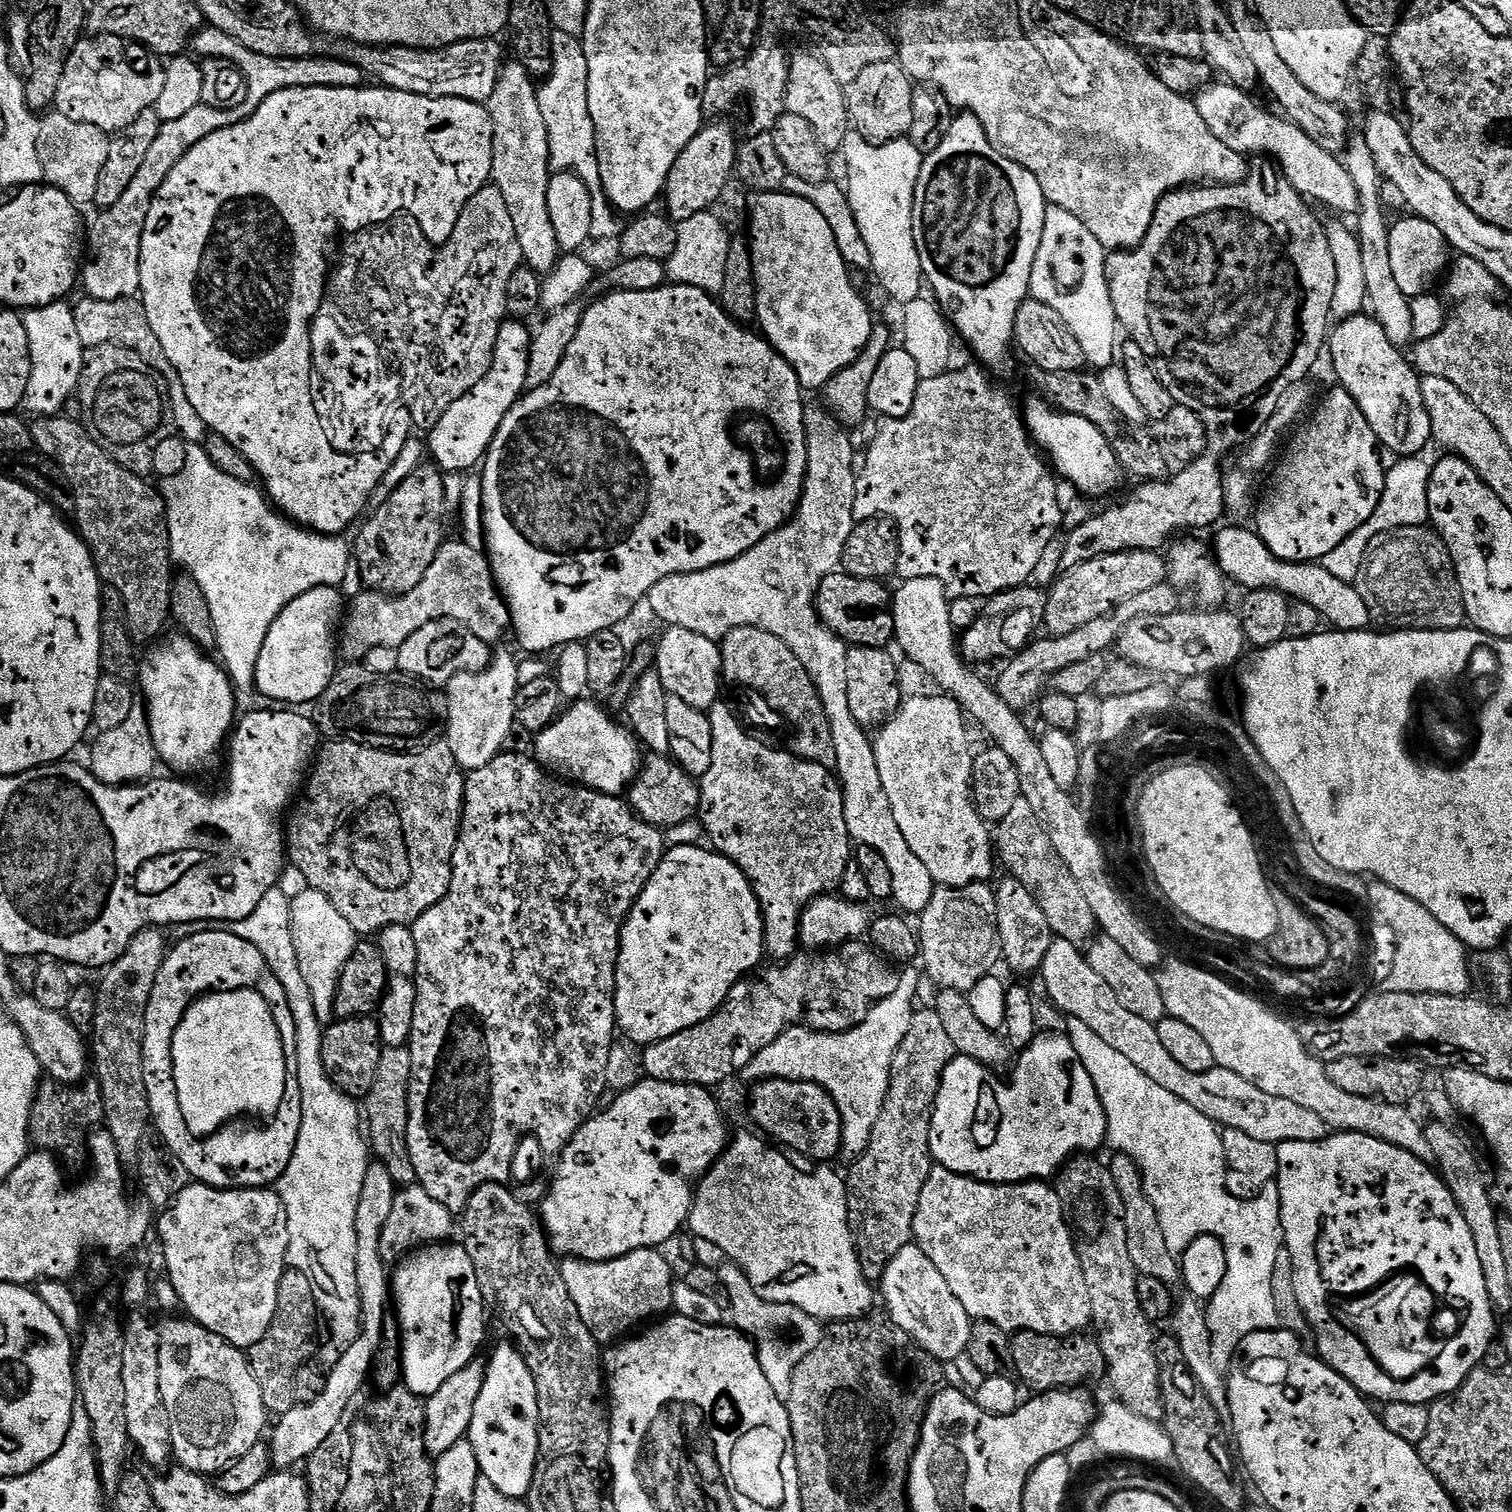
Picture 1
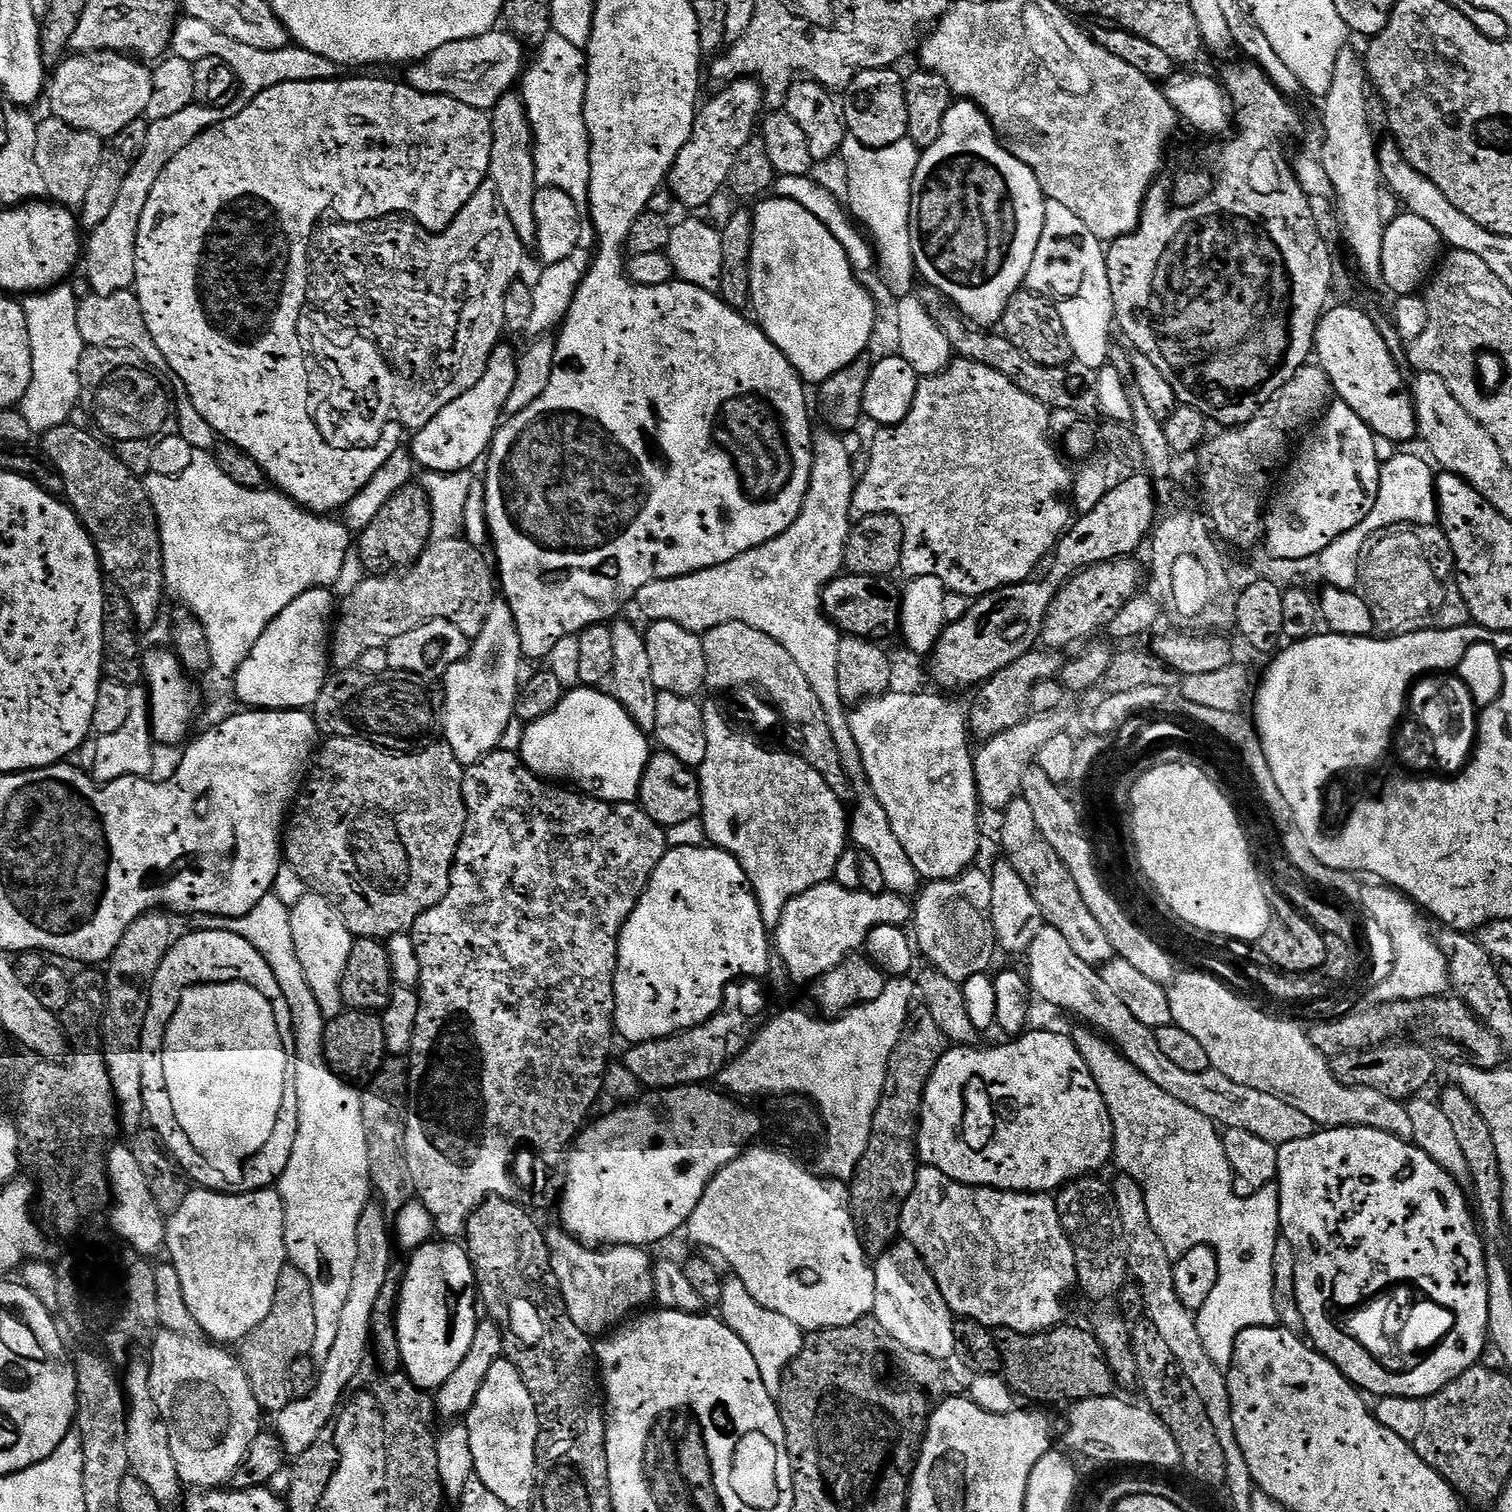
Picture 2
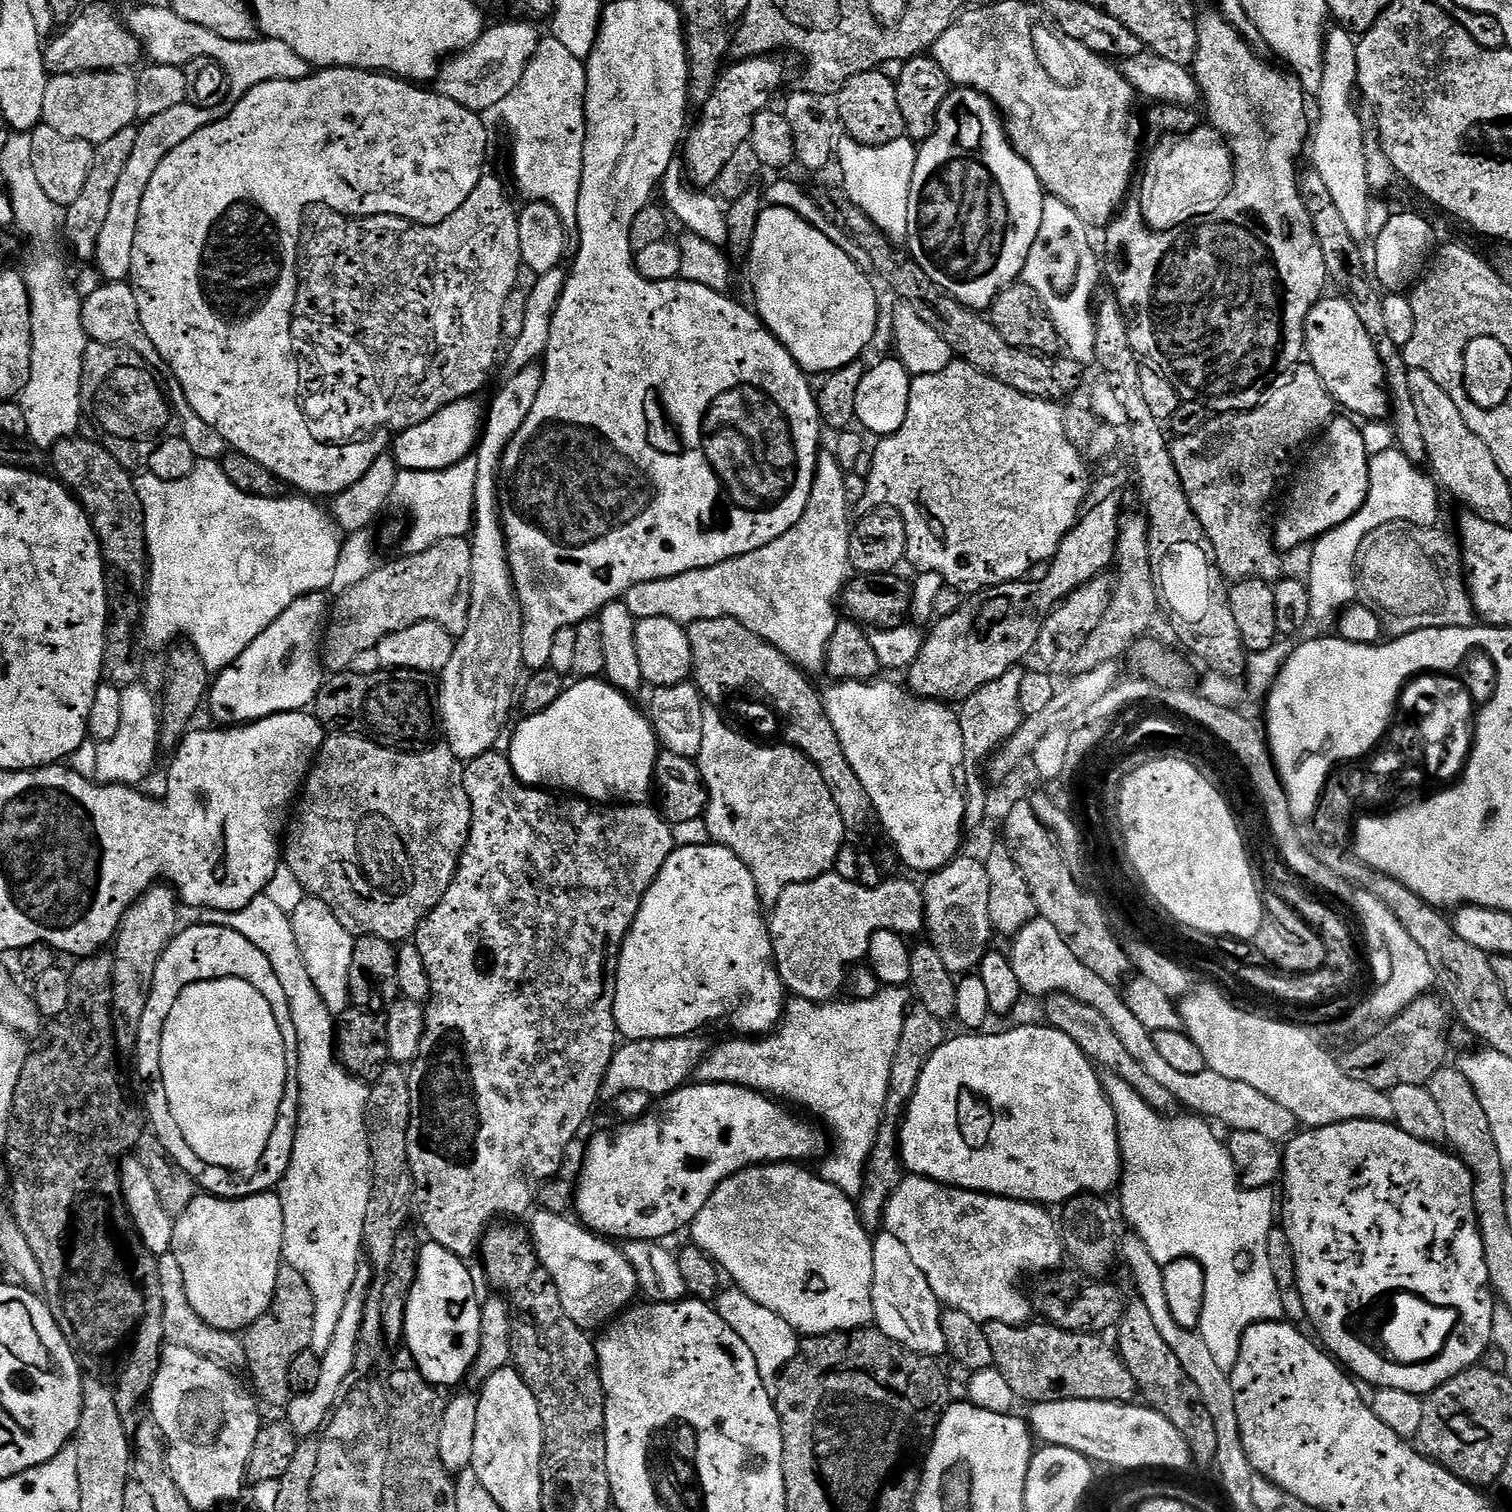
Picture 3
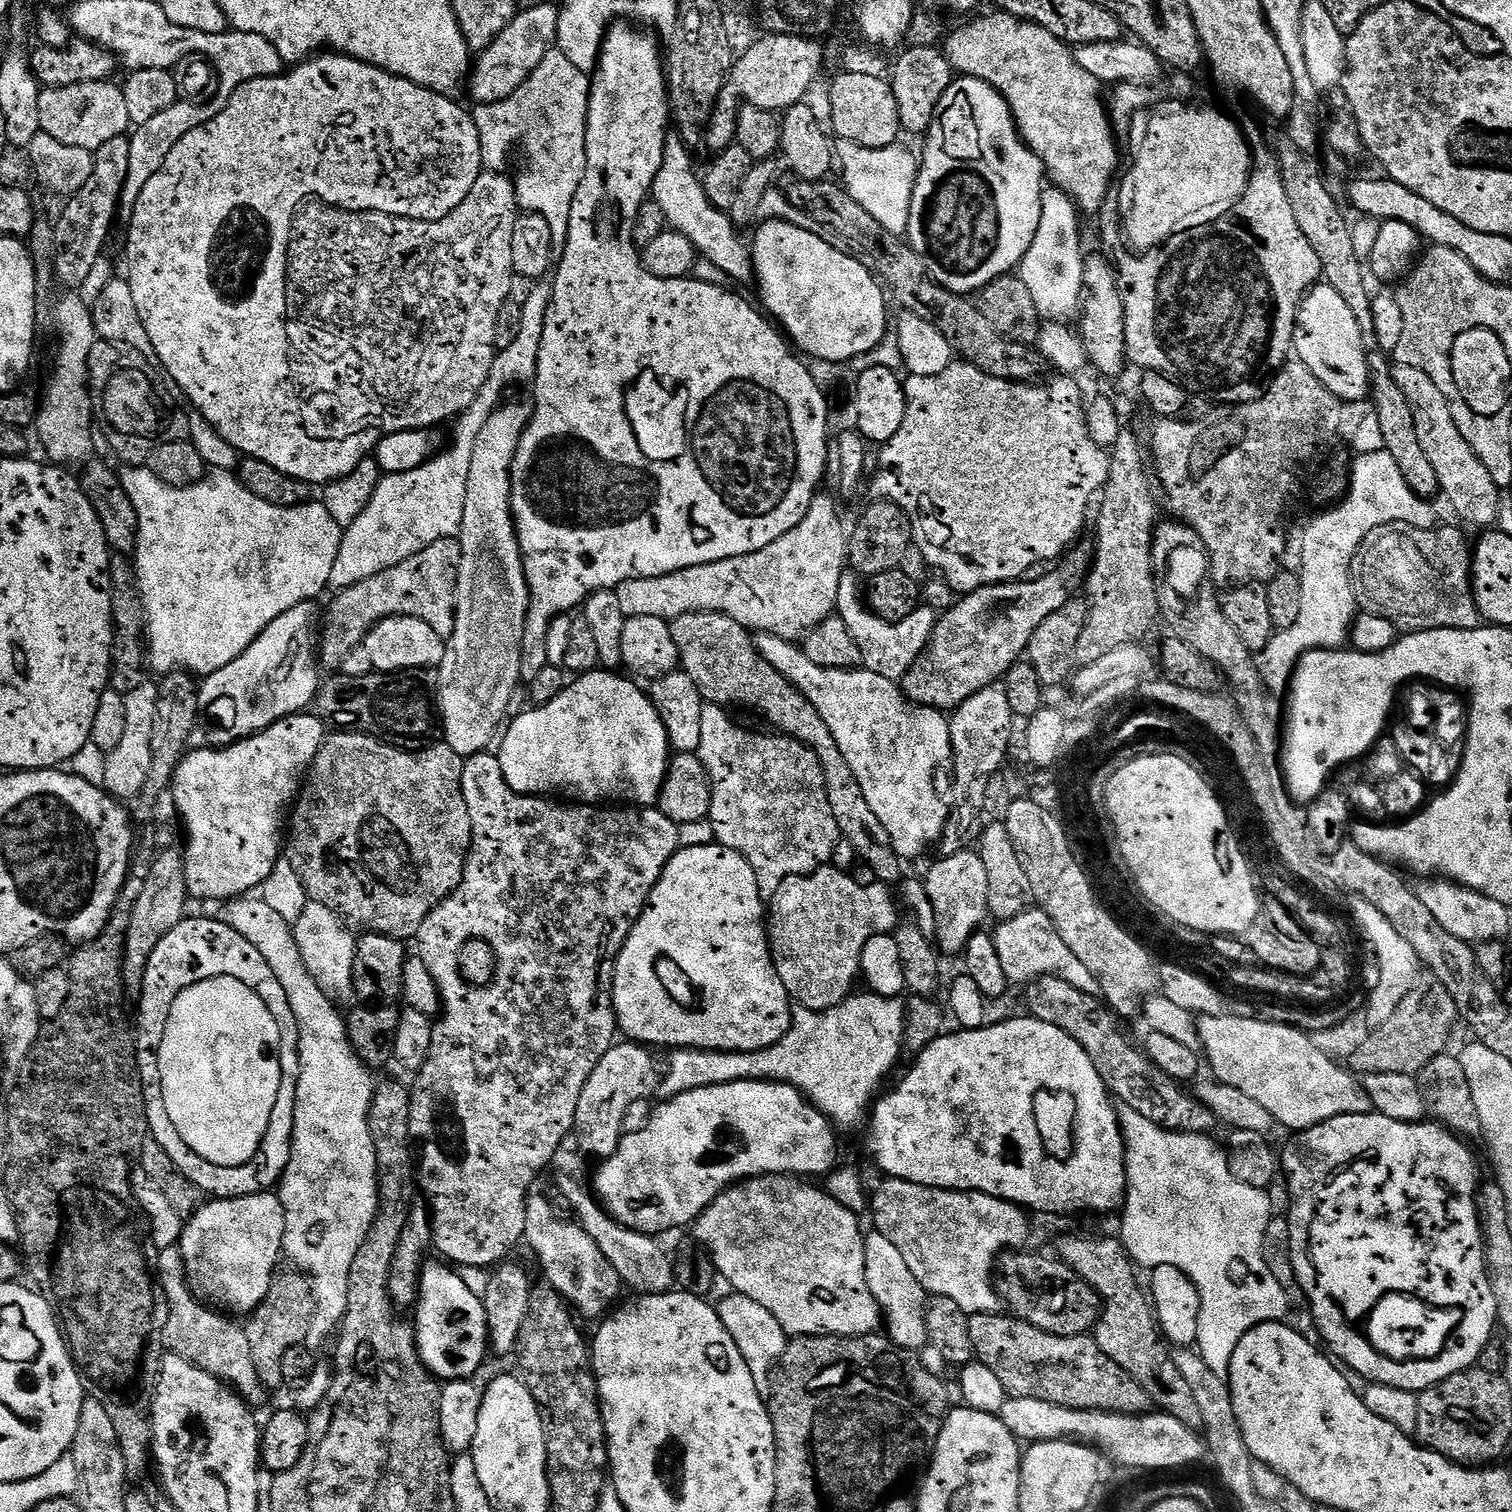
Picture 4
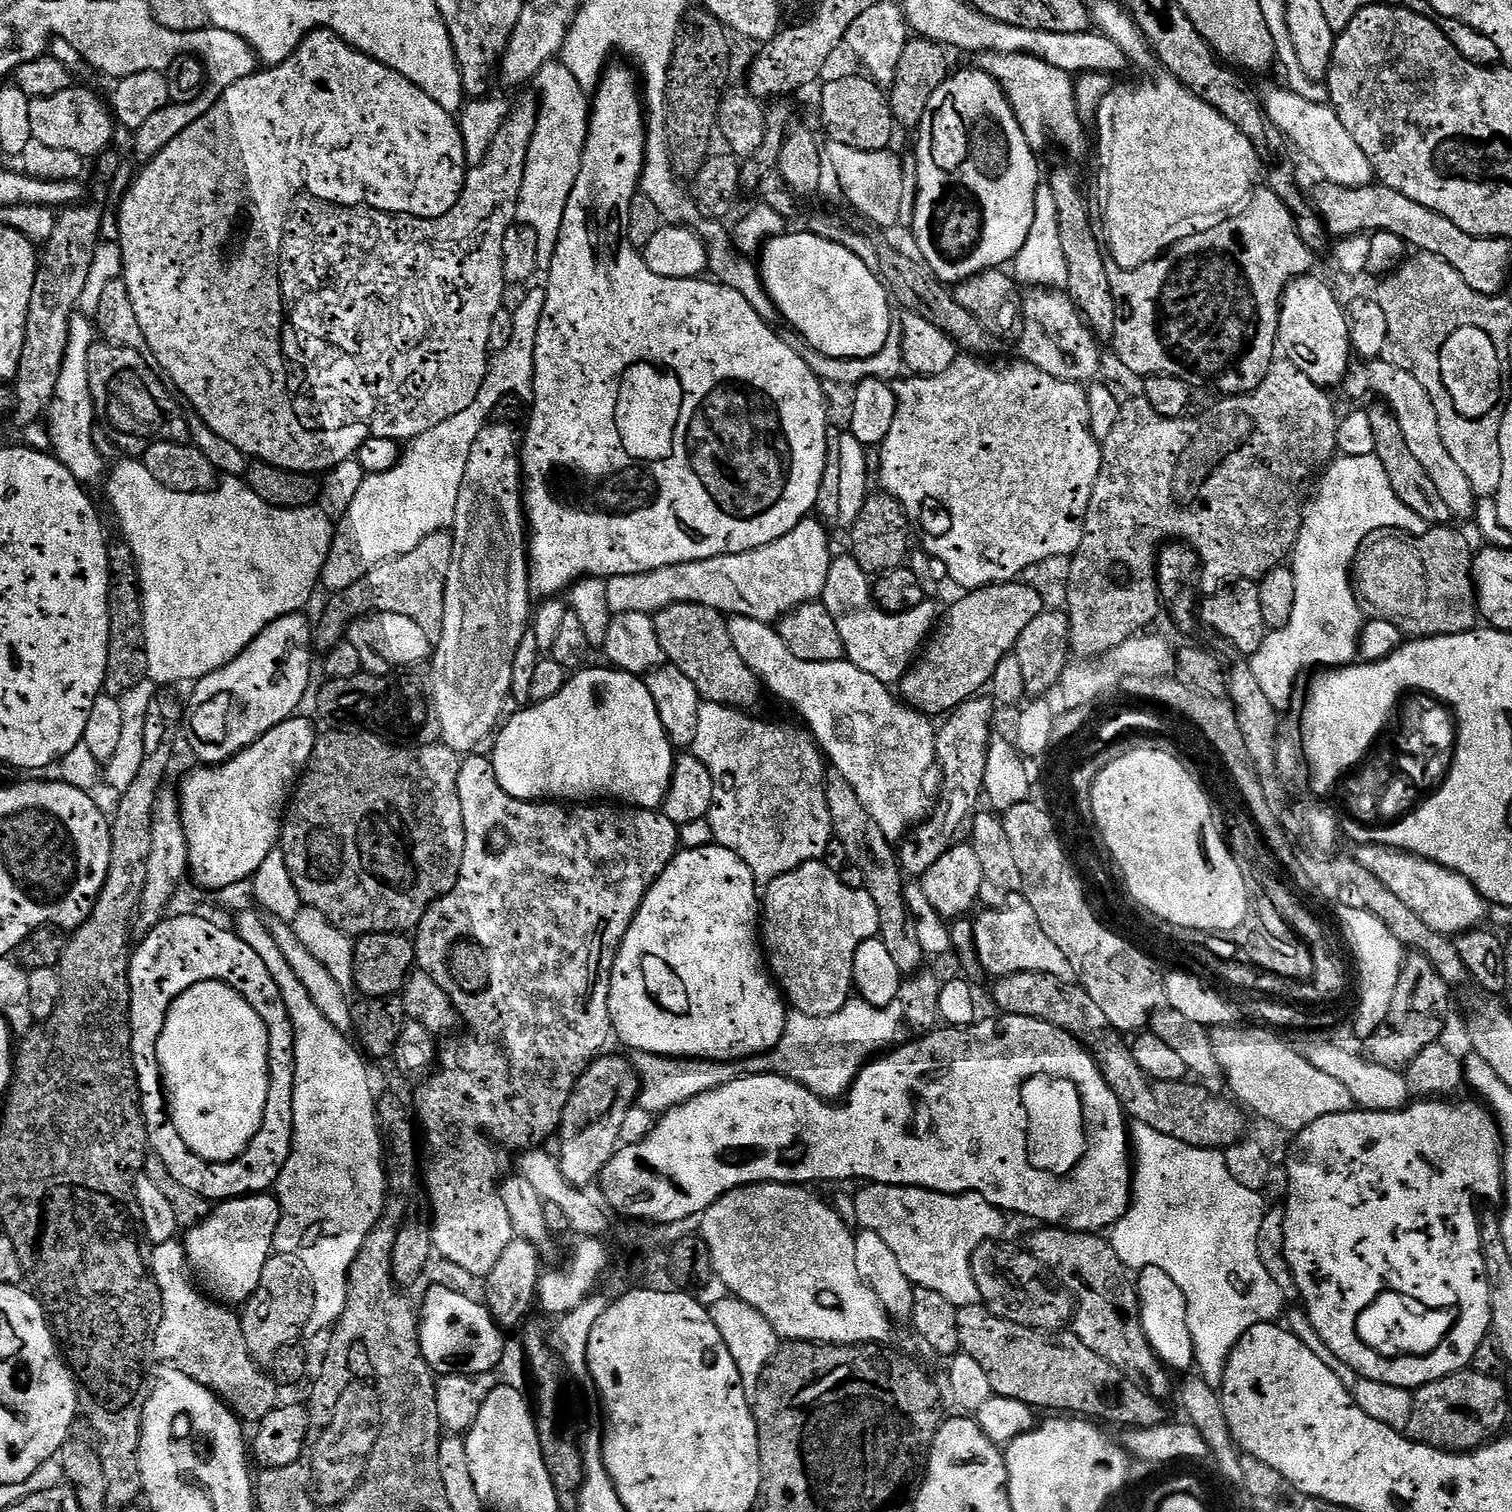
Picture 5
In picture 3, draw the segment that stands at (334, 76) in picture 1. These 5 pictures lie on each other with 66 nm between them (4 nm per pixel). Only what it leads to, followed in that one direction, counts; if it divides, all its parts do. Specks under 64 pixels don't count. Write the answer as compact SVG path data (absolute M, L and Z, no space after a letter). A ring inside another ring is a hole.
M168 6L134 9L129 16L126 16L126 27L140 40L149 61L158 64L180 64L185 62L184 60L192 60L191 62L205 60L221 64L228 75L231 91L237 97L244 96L262 82L301 80L310 75L310 65L306 58L294 54L294 50L290 50L286 42L267 38L255 40L218 38L218 34L202 30L202 26L186 22L186 18L178 18L178 14L174 14Z

